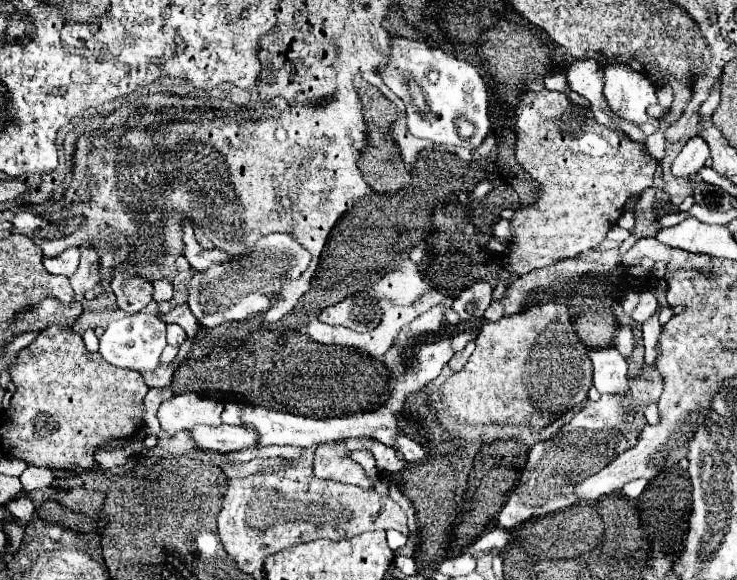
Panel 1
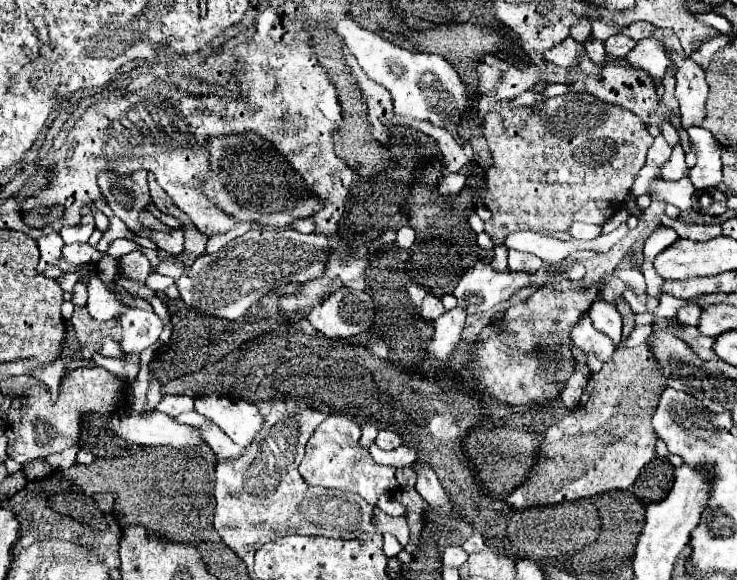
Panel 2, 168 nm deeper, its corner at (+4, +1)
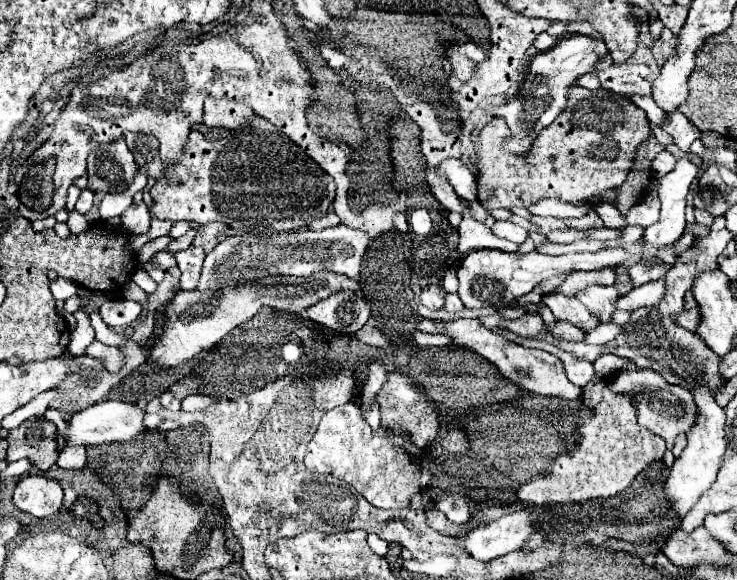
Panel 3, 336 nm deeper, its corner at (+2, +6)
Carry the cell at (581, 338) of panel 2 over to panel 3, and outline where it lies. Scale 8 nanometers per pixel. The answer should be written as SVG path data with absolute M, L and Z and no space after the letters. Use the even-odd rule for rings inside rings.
M544 293L542 301L550 307L556 319L566 319L572 325L584 325L586 333L598 327L596 317L576 297L568 297L564 293Z

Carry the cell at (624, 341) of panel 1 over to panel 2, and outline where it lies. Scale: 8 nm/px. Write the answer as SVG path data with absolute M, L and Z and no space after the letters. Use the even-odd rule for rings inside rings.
M596 300L590 310L588 310L590 318L592 318L592 324L596 330L600 330L602 334L606 334L616 346L620 344L622 340L622 318L620 318L620 312L606 304L604 300Z

